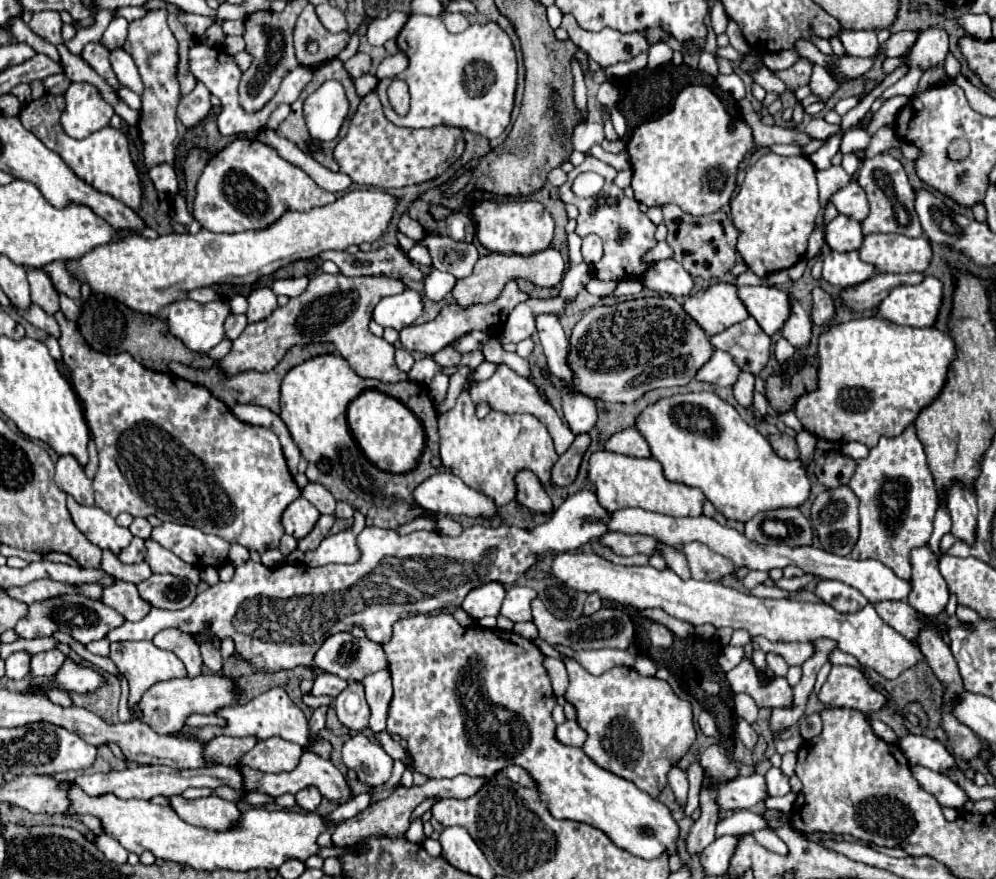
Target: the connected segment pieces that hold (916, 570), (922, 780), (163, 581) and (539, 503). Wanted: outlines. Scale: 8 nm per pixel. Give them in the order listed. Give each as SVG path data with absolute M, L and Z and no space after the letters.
M926 547L914 549L912 559L912 593L908 603L924 617L938 617L948 605L948 587L938 571L938 557Z
M912 767L912 775L928 793L932 793L938 799L942 807L960 809L968 801L966 791L962 791L954 781L936 771L928 771L926 767Z
M152 575L138 585L142 599L158 609L184 609L196 597L196 585L174 575Z
M520 471L516 475L516 485L518 485L518 493L516 493L518 503L522 503L524 507L528 507L534 513L550 515L554 511L550 497L546 495L542 483L538 481L538 477L532 471Z

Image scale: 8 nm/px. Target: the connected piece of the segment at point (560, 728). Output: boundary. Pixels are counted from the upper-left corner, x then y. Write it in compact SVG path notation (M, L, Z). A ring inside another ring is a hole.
M566 721L562 725L556 725L556 739L564 745L580 747L586 741L586 733L580 729L576 721Z

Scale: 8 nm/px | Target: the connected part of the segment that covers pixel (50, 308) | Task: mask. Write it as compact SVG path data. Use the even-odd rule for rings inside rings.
M26 269L28 271L28 281L32 287L32 303L42 307L48 315L54 315L60 307L58 307L58 293L50 281L50 277L40 271L40 269Z

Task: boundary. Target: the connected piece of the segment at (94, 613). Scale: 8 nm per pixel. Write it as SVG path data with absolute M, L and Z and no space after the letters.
M58 595L56 599L46 599L40 603L30 603L26 617L22 617L14 631L20 639L36 639L36 637L52 637L56 631L62 631L82 645L90 641L100 641L106 637L108 631L120 627L126 619L116 613L114 609L106 607L104 603L96 599L88 599L84 595Z

